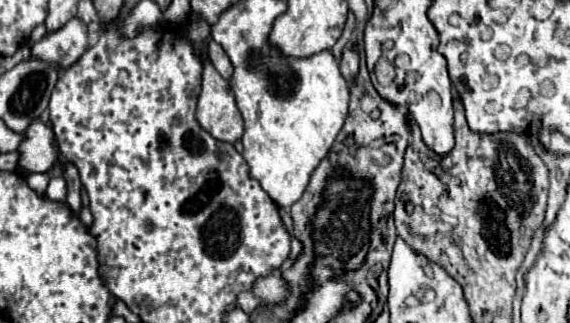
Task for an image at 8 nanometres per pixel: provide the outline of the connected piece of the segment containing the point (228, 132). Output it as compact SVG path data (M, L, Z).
M210 62L204 64L196 118L200 126L220 142L236 142L244 134L244 120L236 106L234 92Z

